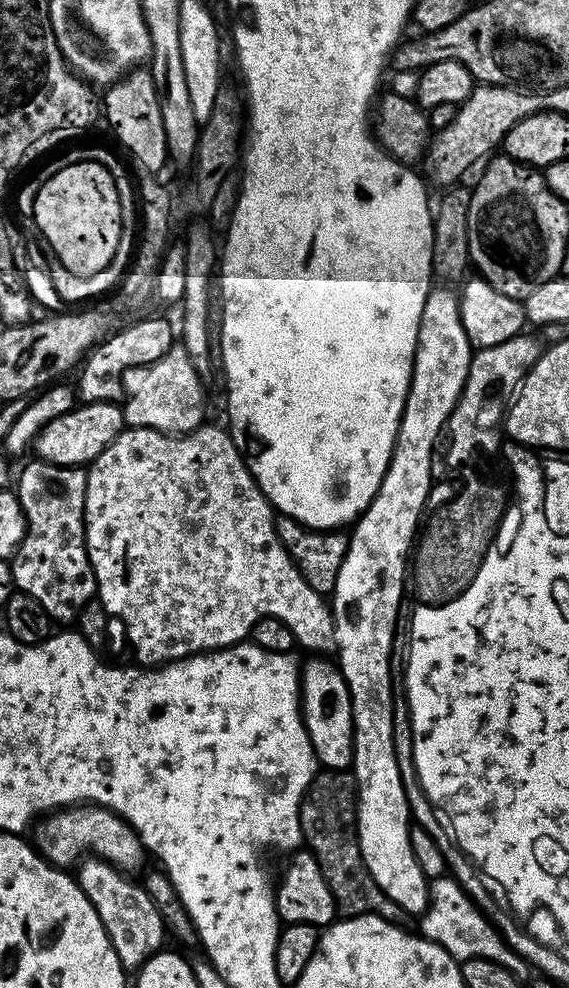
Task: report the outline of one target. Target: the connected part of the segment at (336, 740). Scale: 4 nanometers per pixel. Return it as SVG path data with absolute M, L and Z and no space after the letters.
M308 658L300 670L300 707L304 718L304 733L308 735L308 745L314 750L317 761L325 769L342 772L352 767L354 758L354 734L352 733L352 703L346 678L340 673L339 663L332 664L328 658Z

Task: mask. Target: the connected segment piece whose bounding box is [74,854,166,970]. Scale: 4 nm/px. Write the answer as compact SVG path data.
M92 854L87 858L79 861L74 879L86 898L90 898L94 910L98 910L98 918L102 918L102 926L118 954L120 965L125 970L139 970L165 947L166 927L158 906L152 901L143 883L135 884L131 875L121 872L116 865L105 862L99 855Z

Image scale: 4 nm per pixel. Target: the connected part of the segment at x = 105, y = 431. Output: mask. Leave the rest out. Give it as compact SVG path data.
M81 403L66 414L54 418L39 432L34 441L34 452L39 459L62 466L87 466L114 442L119 432L124 431L124 408L119 403Z

